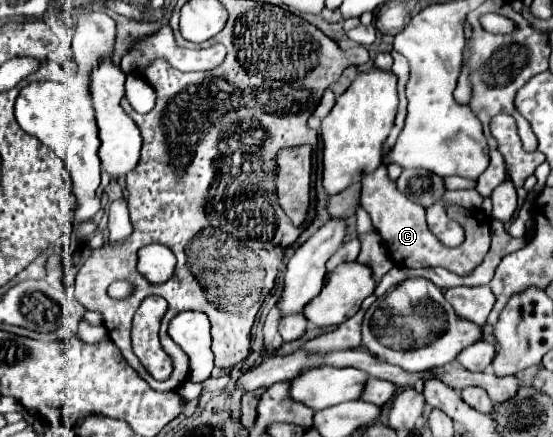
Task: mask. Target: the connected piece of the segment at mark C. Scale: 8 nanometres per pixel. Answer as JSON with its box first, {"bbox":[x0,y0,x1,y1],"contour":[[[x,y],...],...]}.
{"bbox":[360,165,490,277],"contour":[[[380,165],[372,175],[362,179],[362,195],[360,205],[370,213],[372,225],[380,233],[390,259],[396,265],[404,267],[444,267],[460,277],[470,275],[486,257],[490,249],[490,217],[482,209],[464,209],[460,205],[448,205],[446,213],[450,219],[460,223],[466,231],[466,241],[460,247],[448,249],[444,247],[426,225],[426,209],[418,203],[412,203],[406,195],[396,189],[396,183],[388,179],[386,165]]]}

